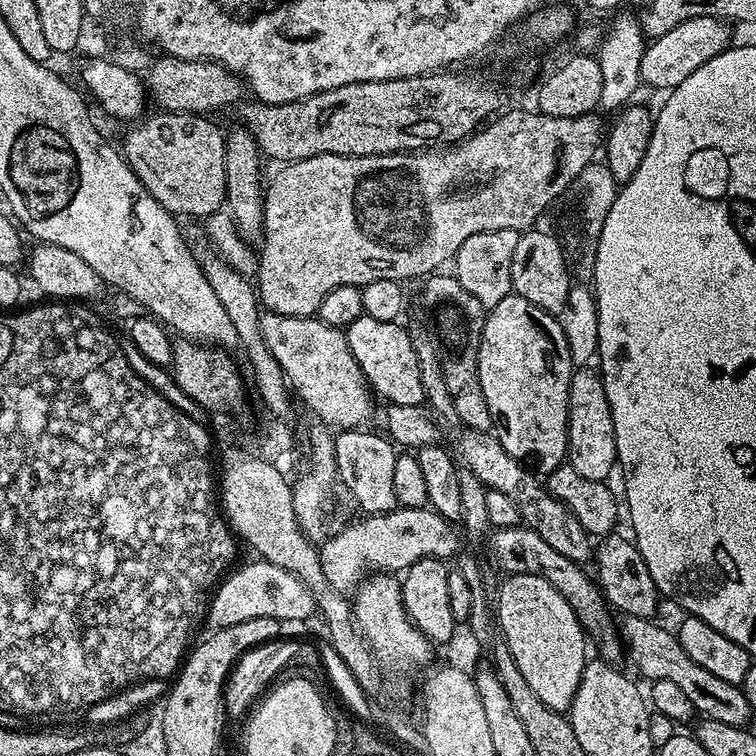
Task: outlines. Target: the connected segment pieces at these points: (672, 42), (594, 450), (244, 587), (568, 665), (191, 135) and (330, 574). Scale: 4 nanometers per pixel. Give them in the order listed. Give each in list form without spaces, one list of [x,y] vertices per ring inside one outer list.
[[[690,18],[690,22],[682,22],[682,26],[674,26],[666,34],[655,37],[645,47],[640,66],[640,78],[645,85],[652,88],[671,90],[678,87],[698,66],[710,62],[718,54],[722,54],[733,43],[732,32],[725,21],[718,18]]]
[[[580,366],[573,371],[568,387],[568,455],[566,462],[582,474],[582,478],[607,481],[612,468],[617,467],[616,443],[614,442],[614,418],[610,418],[610,402],[606,402],[606,390],[600,380],[599,371],[588,366]]]
[[[252,558],[249,564],[237,572],[229,571],[211,593],[206,608],[213,629],[234,626],[234,622],[246,622],[249,618],[274,618],[281,622],[304,620],[317,611],[317,604],[307,587],[294,574],[281,566],[272,565],[261,558]]]
[[[512,574],[500,588],[500,593],[496,596],[496,606],[494,602],[494,620],[498,625],[499,635],[503,636],[506,645],[509,646],[510,654],[513,655],[514,662],[517,663],[518,670],[526,678],[527,685],[534,690],[535,694],[550,708],[560,713],[567,713],[574,702],[574,694],[578,690],[578,682],[584,673],[586,655],[584,656],[584,640],[586,633],[578,622],[570,602],[562,598],[546,578],[535,576],[534,574]]]
[[[163,110],[155,113],[157,116],[151,116],[151,114],[145,115],[143,119],[139,121],[124,136],[124,148],[122,147],[122,155],[128,164],[132,167],[132,171],[142,182],[142,186],[146,186],[146,190],[152,195],[155,200],[162,205],[167,212],[172,213],[177,218],[183,218],[183,216],[201,216],[201,218],[207,218],[216,213],[219,213],[221,209],[225,207],[225,200],[227,198],[226,188],[226,162],[224,161],[224,143],[225,143],[225,129],[220,129],[215,124],[215,119],[209,118],[204,114],[197,114],[194,112],[165,112]]]
[[[398,506],[393,512],[383,512],[377,516],[364,514],[359,518],[361,520],[346,525],[341,532],[334,533],[333,531],[318,548],[326,582],[345,594],[355,593],[361,581],[373,574],[400,574],[414,562],[418,562],[427,556],[435,556],[437,560],[447,561],[449,558],[455,557],[462,548],[460,545],[462,536],[457,529],[457,533],[452,529],[455,528],[453,521],[441,516],[439,512],[428,506],[423,508],[402,508]]]

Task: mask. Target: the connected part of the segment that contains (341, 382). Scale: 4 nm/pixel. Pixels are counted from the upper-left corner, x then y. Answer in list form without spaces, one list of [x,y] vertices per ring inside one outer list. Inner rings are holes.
[[[269,311],[261,315],[260,325],[262,338],[284,372],[284,379],[288,381],[291,391],[298,400],[300,395],[301,402],[320,419],[317,421],[321,425],[332,430],[364,428],[367,425],[374,396],[369,389],[368,379],[362,374],[358,362],[354,362],[354,354],[350,354],[345,329],[326,326],[326,322],[322,322],[316,316],[280,316],[277,312]]]

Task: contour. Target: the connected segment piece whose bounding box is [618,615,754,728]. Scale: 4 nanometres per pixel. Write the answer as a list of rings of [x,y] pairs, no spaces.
[[[625,615],[619,617],[620,643],[626,653],[626,660],[628,656],[629,662],[636,667],[635,675],[637,677],[645,676],[645,681],[648,682],[653,680],[674,682],[674,686],[678,686],[682,690],[682,694],[686,694],[686,698],[690,698],[693,709],[701,717],[714,722],[726,722],[726,726],[743,728],[751,725],[754,709],[750,706],[750,702],[746,702],[743,687],[710,674],[710,670],[702,670],[702,666],[698,666],[698,662],[692,661],[690,654],[686,654],[686,650],[682,650],[675,631],[667,632],[662,625],[656,623],[655,619],[647,620]]]

